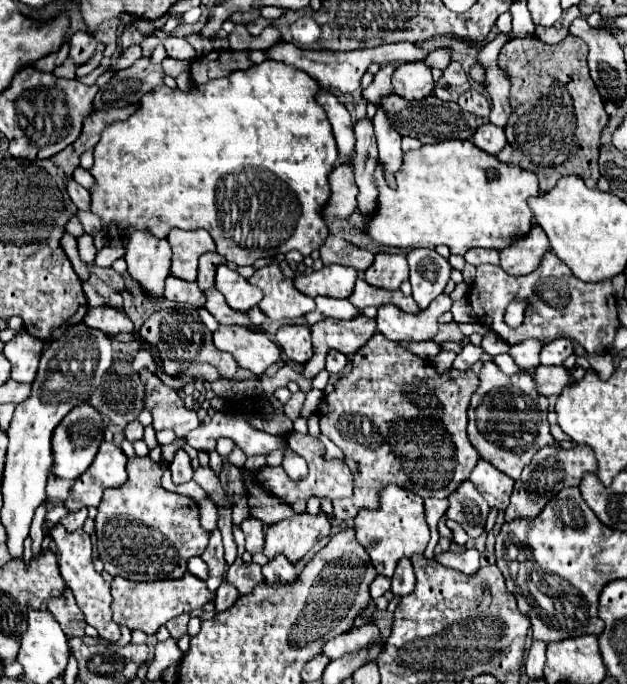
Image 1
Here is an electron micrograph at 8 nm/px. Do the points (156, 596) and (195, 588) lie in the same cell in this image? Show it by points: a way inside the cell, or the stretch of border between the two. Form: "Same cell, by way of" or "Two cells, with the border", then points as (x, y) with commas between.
Same cell, by way of (176, 592)

